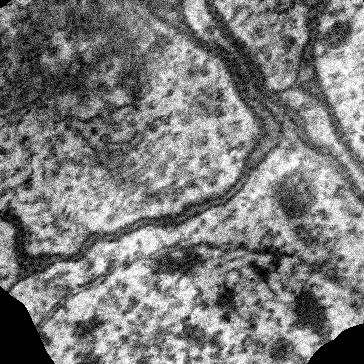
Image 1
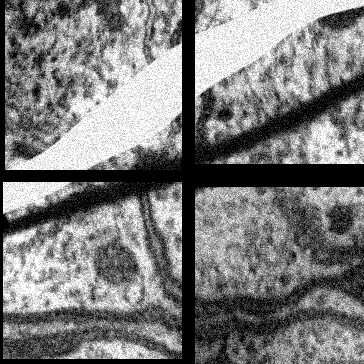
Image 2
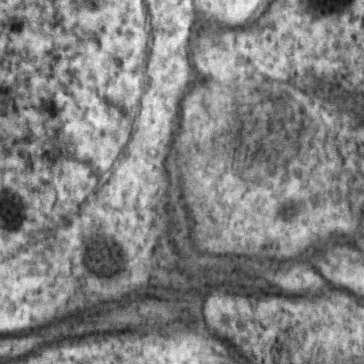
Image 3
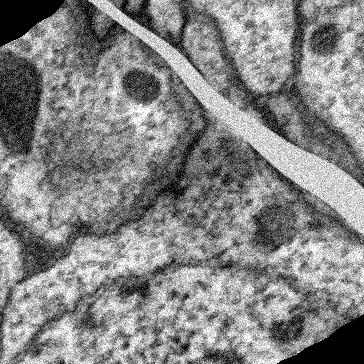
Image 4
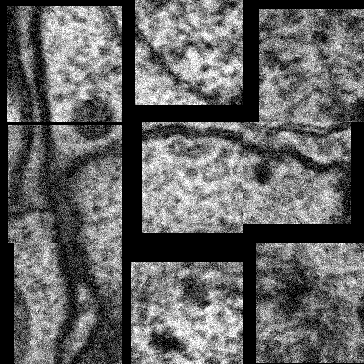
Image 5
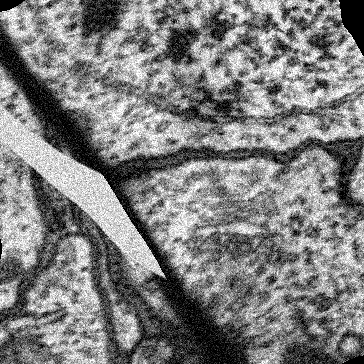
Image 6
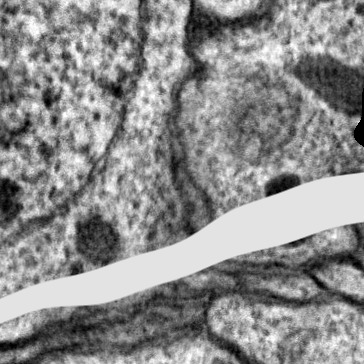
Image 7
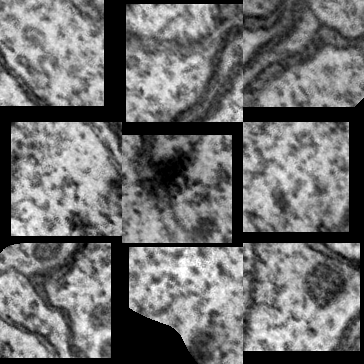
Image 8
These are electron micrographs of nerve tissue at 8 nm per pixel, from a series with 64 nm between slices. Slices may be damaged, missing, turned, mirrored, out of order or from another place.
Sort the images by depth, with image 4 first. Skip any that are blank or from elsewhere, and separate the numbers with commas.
4, 7, 3, 6, 1, 2, 5, 8

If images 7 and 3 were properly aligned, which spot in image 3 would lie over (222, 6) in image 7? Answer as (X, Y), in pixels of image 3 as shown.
(224, 14)

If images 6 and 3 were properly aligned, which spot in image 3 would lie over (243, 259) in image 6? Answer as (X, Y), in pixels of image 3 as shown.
(275, 131)

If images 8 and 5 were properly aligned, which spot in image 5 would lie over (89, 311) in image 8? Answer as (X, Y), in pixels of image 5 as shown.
(302, 185)

